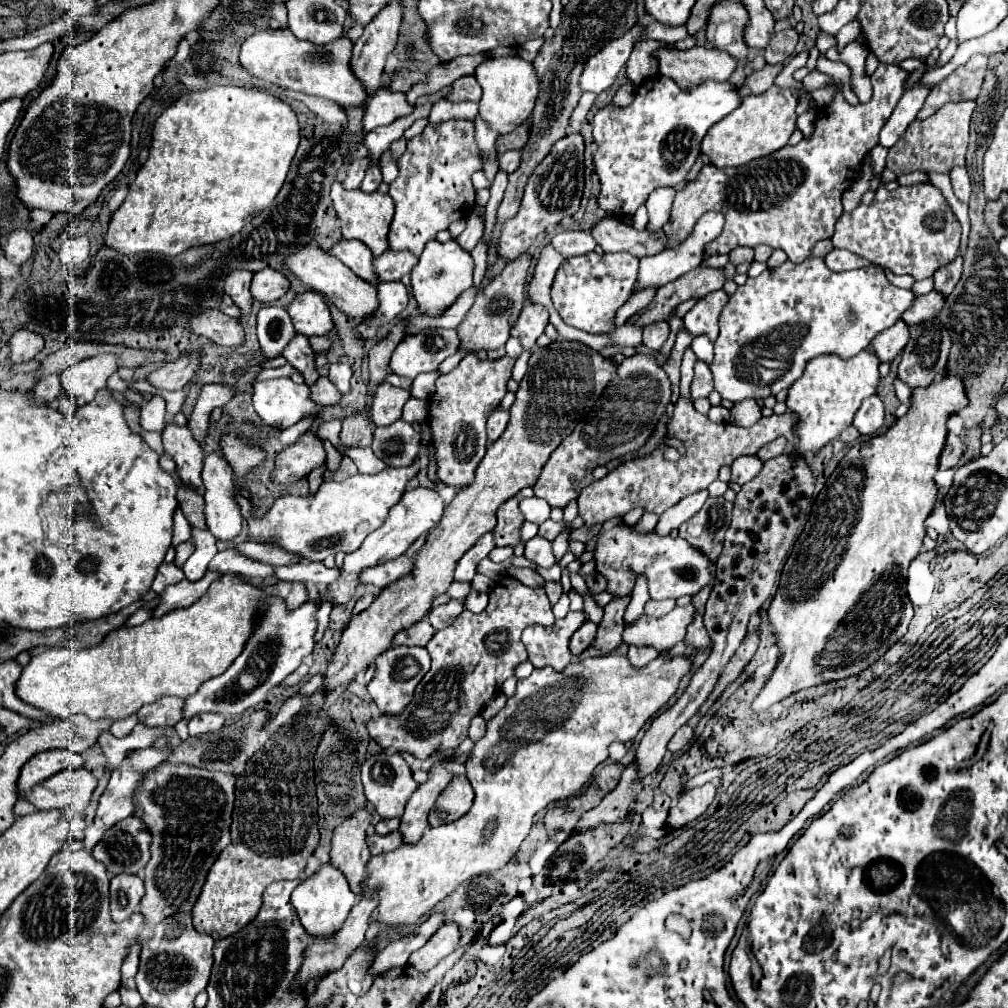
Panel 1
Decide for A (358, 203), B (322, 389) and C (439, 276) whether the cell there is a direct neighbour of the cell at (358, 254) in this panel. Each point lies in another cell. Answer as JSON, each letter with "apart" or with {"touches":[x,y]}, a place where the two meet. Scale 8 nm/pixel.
{"A":{"touches":[361,242]},"B":"apart","C":"apart"}

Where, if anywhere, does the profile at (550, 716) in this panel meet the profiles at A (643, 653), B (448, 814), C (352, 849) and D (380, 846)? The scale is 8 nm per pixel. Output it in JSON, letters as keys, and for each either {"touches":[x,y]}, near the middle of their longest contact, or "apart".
{"A":{"touches":[640,666]},"B":{"touches":[467,811]},"C":{"touches":[368,875]},"D":{"touches":[386,852]}}

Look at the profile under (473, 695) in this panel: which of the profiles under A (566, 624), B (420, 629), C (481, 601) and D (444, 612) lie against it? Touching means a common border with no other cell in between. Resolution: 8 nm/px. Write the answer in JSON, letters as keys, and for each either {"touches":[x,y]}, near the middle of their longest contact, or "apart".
{"A":{"touches":[530,626]},"B":{"touches":[430,638]},"C":{"touches":[482,610]},"D":{"touches":[451,623]}}

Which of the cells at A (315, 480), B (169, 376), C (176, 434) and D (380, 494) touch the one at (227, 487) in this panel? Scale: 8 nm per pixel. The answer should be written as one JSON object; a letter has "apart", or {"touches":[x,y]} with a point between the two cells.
{"A":"apart","B":"apart","C":{"touches":[201,474]},"D":{"touches":[239,504]}}

